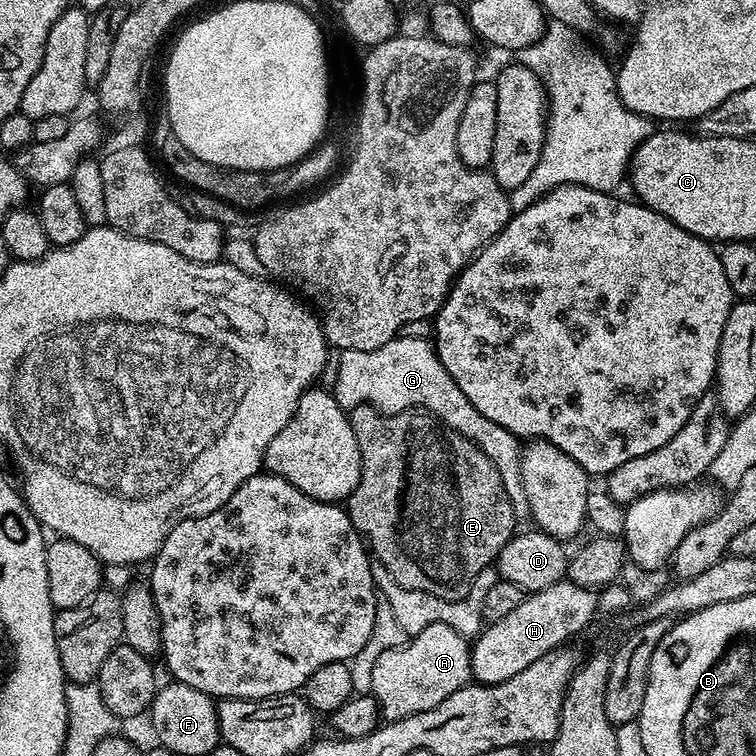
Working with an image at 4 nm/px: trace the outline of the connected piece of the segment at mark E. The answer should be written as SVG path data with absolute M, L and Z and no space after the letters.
M360 404L348 412L348 420L352 423L354 438L358 438L358 450L362 454L362 474L358 486L347 498L346 511L350 522L366 541L375 561L380 562L389 571L390 578L394 578L394 581L398 582L400 586L404 586L408 590L426 591L440 599L462 600L469 593L474 578L478 578L478 574L482 574L482 570L493 567L500 548L517 531L518 517L512 508L512 503L508 500L506 486L502 486L502 478L498 478L498 470L494 466L494 462L490 462L490 458L486 458L486 454L482 454L480 447L445 424L424 419L428 418L420 410L381 414L371 404Z

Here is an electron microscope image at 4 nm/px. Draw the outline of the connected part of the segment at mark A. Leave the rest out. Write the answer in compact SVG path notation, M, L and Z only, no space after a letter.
M434 621L407 644L386 650L374 662L371 695L380 704L385 721L401 720L422 710L434 710L438 702L450 698L454 690L464 688L472 680L472 650L469 641L450 625Z

